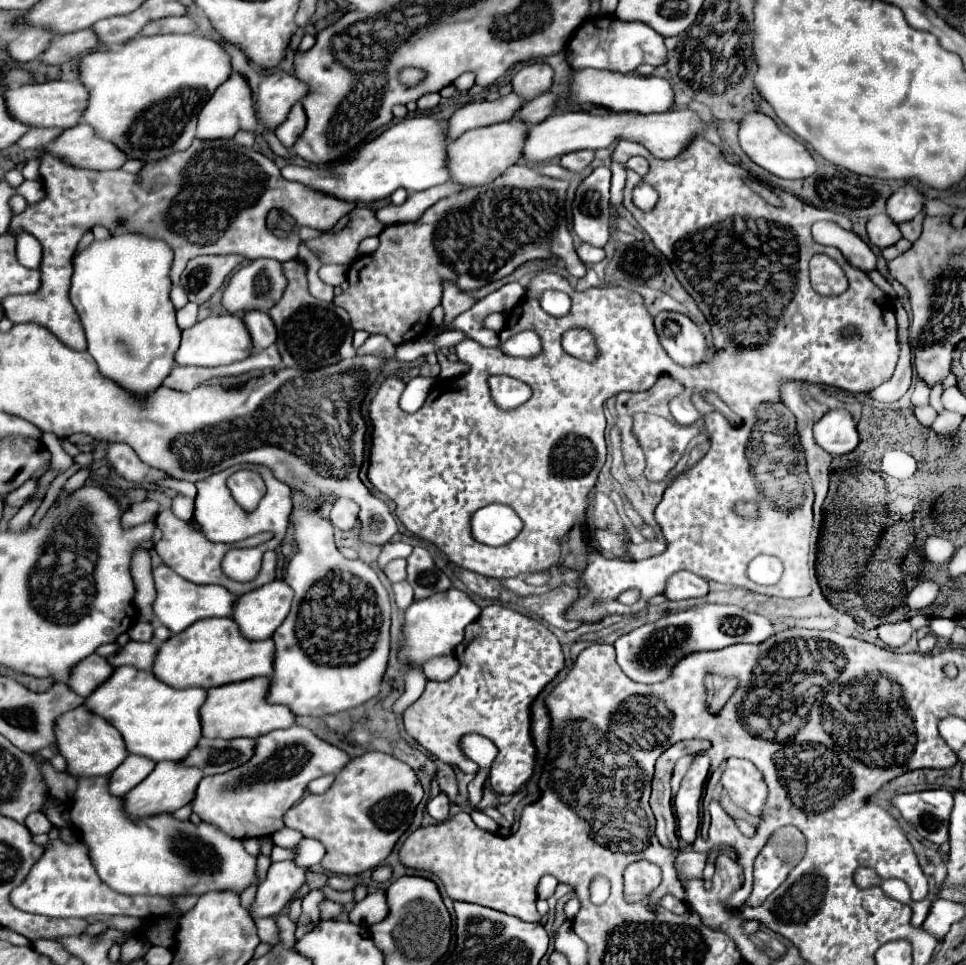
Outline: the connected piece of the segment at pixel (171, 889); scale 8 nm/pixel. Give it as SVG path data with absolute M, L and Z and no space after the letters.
M107 777L79 779L75 801L71 803L71 819L79 837L89 845L89 855L99 877L117 893L125 895L203 895L209 891L243 893L249 885L259 883L257 861L251 857L239 839L227 837L209 823L193 825L191 821L177 821L173 815L155 815L137 823L129 821L121 811L121 799L109 795Z

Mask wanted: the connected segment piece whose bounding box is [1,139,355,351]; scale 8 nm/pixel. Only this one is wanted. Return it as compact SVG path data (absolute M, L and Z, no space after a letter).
M193 139L191 147L181 153L173 153L169 157L163 157L161 161L153 161L143 165L139 173L125 173L121 169L115 171L87 171L87 169L71 169L69 165L61 165L55 157L43 155L39 159L39 175L45 187L45 199L27 205L27 209L11 219L9 231L27 231L31 233L43 247L43 259L41 259L41 289L37 293L27 295L9 295L3 299L5 315L13 323L25 323L35 321L51 329L67 347L73 349L73 343L77 343L79 351L87 349L85 333L79 323L79 315L75 307L69 301L69 285L71 285L71 257L77 249L77 243L81 235L91 229L93 225L103 225L111 233L143 233L149 237L163 239L169 243L175 251L175 261L171 267L171 281L173 285L179 285L179 277L189 263L189 259L197 255L243 255L247 259L277 259L277 261L291 261L297 255L297 249L302 242L298 232L291 232L286 239L275 237L265 227L265 217L271 207L287 209L287 213L293 215L297 227L311 227L317 231L331 229L345 213L349 213L355 205L349 205L347 201L339 201L335 197L315 193L309 187L303 187L299 183L285 181L279 173L279 167L267 159L265 155L237 145L233 139L217 139L217 141L201 141Z

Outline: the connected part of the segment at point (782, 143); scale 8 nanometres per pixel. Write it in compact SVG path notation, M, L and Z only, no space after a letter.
M753 111L753 113L745 113L741 117L741 121L739 121L739 145L753 163L757 163L759 167L767 169L769 173L773 173L781 179L809 177L817 169L811 153L799 141L795 141L791 135L785 135L777 127L777 123L765 113Z

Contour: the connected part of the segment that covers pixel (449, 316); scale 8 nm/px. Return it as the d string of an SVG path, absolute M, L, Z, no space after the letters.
M445 281L445 285L443 285L443 301L441 301L441 305L445 309L445 319L437 329L445 329L445 321L453 321L465 309L471 309L475 305L475 301L477 301L475 297L461 291L457 285Z

